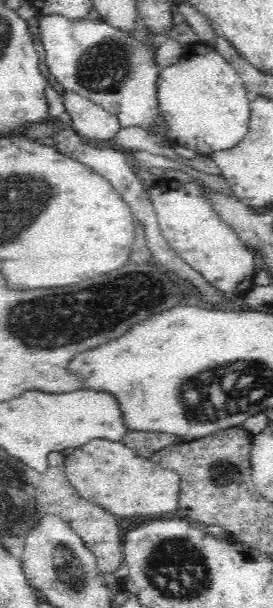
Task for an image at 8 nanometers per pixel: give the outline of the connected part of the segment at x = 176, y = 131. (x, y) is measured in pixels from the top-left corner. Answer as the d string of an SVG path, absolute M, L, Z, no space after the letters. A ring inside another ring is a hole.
M196 42L184 49L174 66L159 70L155 83L158 109L168 123L168 140L172 144L195 150L198 154L208 155L217 150L236 146L236 143L240 142L248 132L252 97L249 90L244 88L242 77L219 52L213 52L207 46Z

